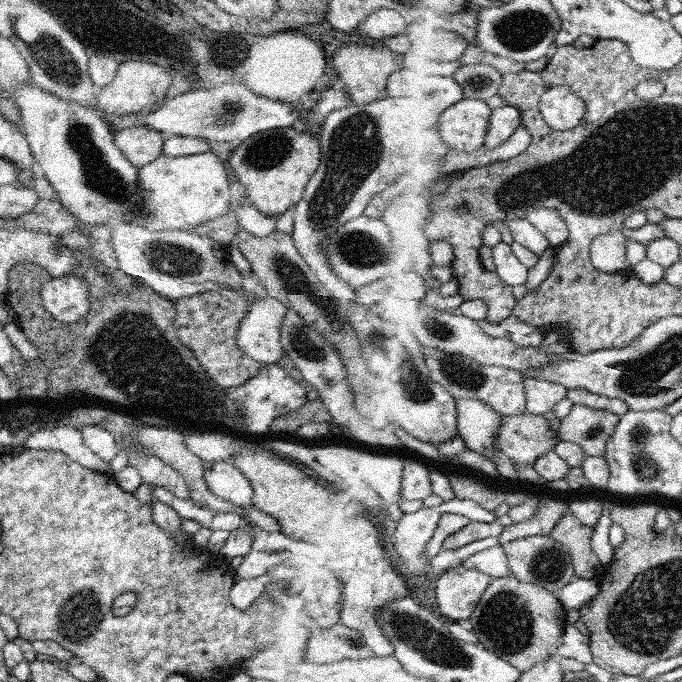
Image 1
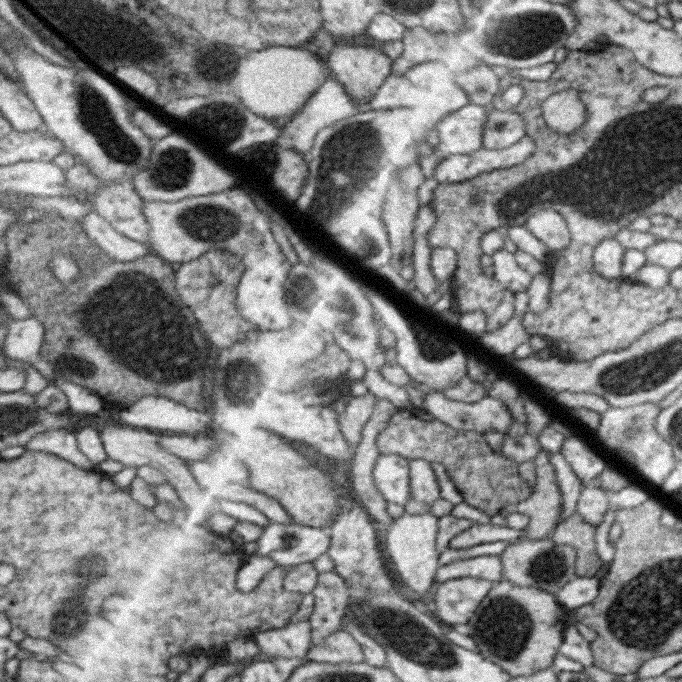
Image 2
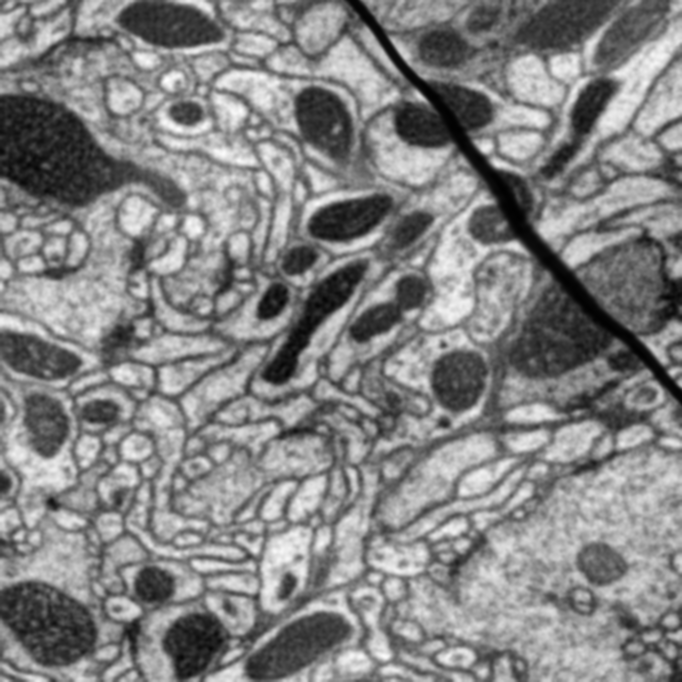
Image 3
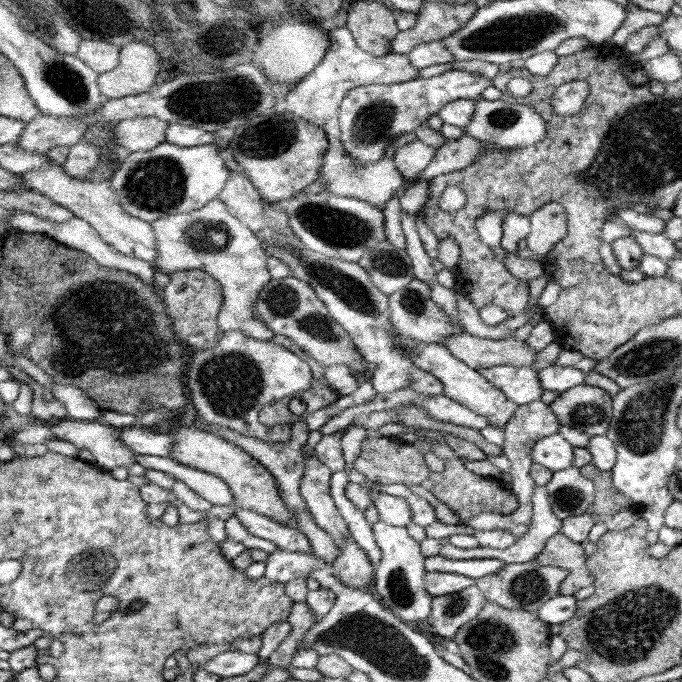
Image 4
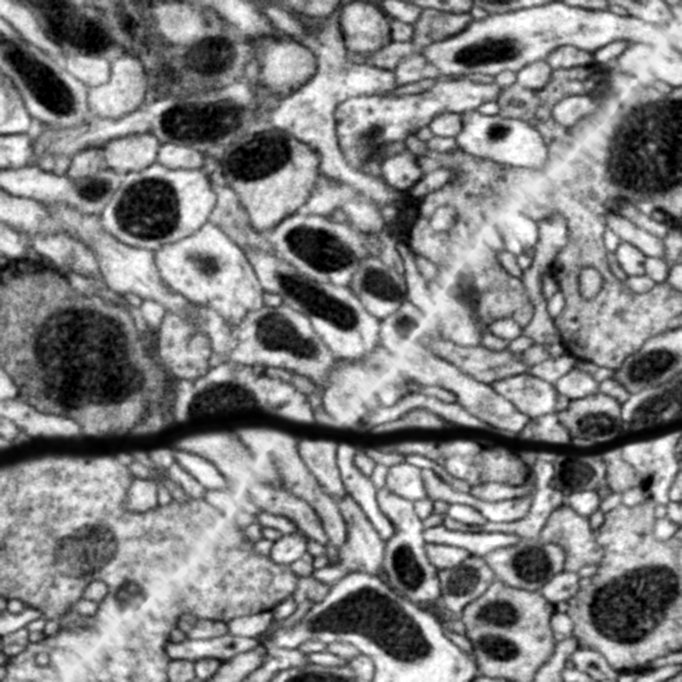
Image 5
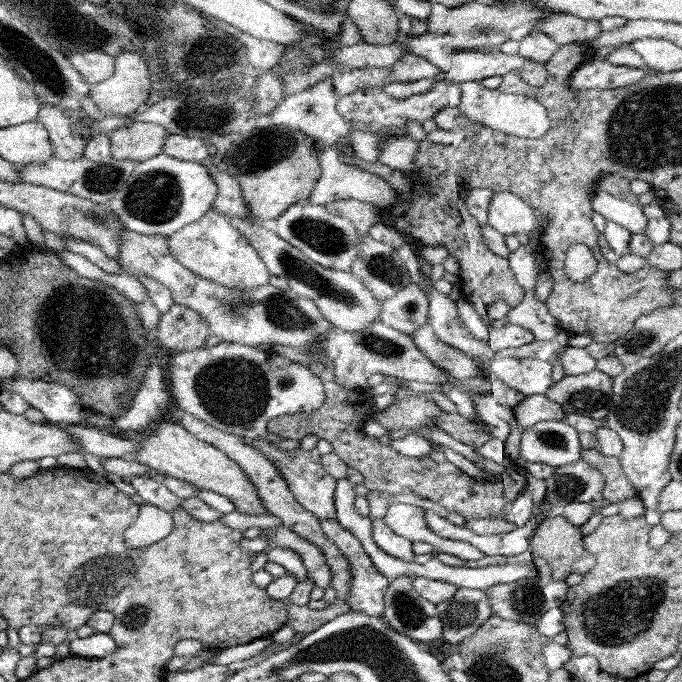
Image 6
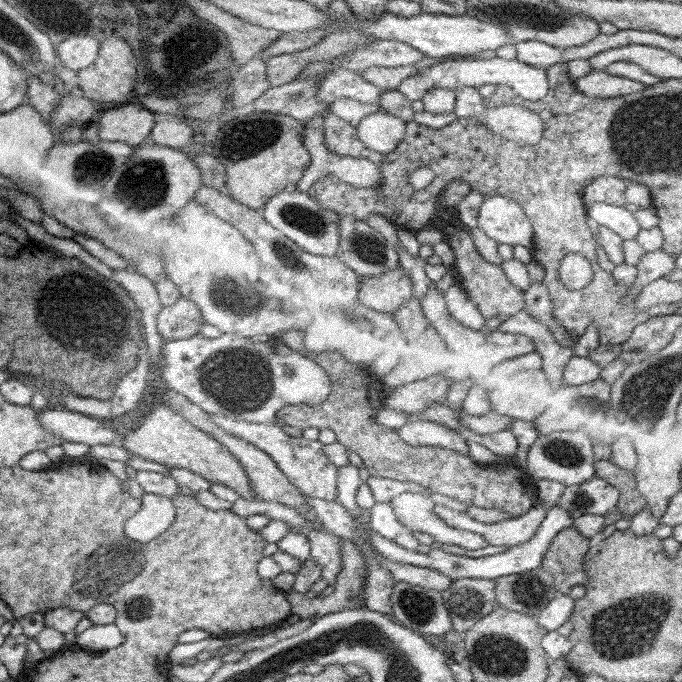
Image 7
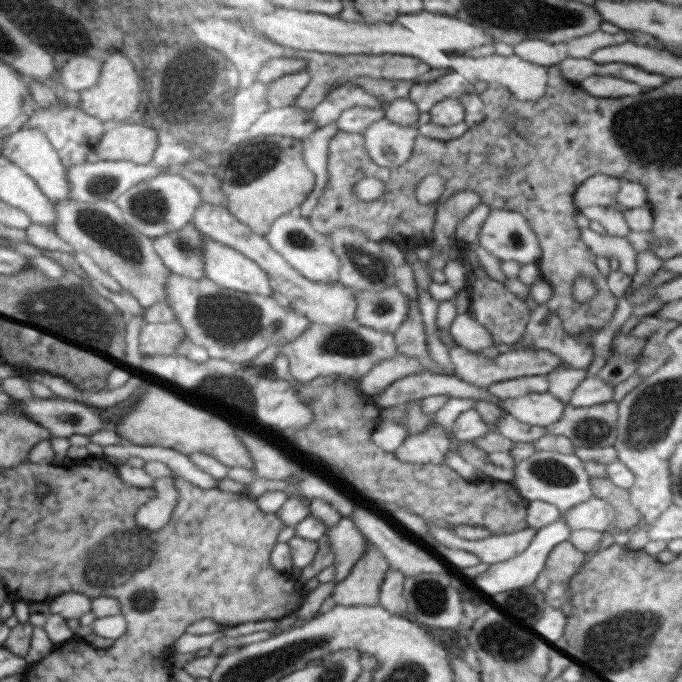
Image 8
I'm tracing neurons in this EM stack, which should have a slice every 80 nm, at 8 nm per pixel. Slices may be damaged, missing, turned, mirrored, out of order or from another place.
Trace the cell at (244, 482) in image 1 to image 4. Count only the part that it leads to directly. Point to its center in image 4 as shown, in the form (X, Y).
(217, 492)

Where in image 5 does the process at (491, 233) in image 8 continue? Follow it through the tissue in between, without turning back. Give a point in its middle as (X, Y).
(520, 232)

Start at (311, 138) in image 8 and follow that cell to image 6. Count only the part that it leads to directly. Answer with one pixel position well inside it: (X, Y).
(339, 181)

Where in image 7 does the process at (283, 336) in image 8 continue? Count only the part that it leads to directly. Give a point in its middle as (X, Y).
(245, 304)

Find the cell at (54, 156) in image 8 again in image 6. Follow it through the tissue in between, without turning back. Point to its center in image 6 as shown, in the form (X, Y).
(28, 144)

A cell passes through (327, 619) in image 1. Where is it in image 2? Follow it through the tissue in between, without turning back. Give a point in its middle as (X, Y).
(331, 594)

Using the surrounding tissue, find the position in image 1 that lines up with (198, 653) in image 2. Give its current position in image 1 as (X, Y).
(196, 670)

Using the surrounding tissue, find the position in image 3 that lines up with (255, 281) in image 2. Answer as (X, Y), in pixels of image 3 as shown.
(455, 283)

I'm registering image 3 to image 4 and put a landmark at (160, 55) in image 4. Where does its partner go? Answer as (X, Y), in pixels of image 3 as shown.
(509, 63)

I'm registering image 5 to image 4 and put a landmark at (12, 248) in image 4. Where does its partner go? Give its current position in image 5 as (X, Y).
(7, 277)

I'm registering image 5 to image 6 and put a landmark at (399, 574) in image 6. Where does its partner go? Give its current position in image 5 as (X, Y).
(401, 537)

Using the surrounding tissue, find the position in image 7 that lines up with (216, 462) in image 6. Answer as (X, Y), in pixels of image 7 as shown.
(220, 453)

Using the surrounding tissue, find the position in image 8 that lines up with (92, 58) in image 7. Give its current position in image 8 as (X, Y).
(100, 77)

